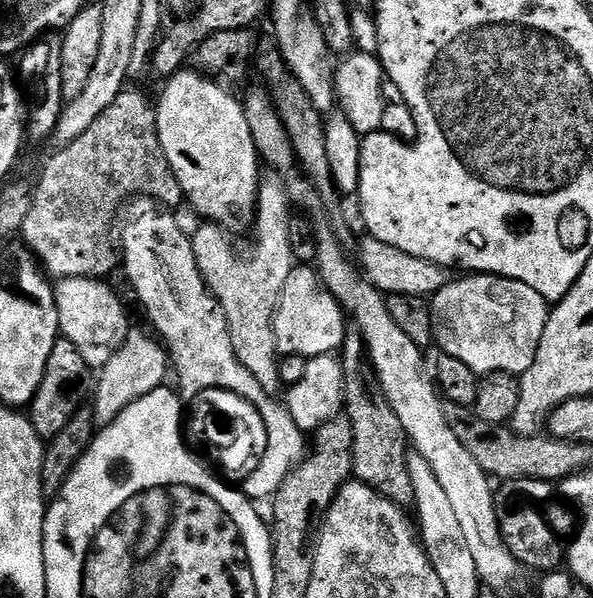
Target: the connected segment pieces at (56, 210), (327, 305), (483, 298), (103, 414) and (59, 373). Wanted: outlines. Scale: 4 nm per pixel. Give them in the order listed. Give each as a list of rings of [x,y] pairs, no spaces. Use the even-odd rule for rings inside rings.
[[[121,92],[110,106],[106,106],[106,110],[102,110],[102,114],[98,114],[96,121],[90,125],[90,130],[86,130],[86,134],[82,134],[82,138],[63,145],[56,151],[60,152],[49,158],[40,181],[35,181],[30,214],[26,214],[22,237],[24,236],[23,243],[40,267],[57,281],[79,276],[108,278],[115,268],[117,271],[121,267],[122,256],[114,247],[112,223],[133,198],[157,201],[168,210],[176,210],[172,208],[185,203],[182,186],[166,158],[158,136],[153,101],[148,101],[140,92]]]
[[[312,266],[293,267],[290,278],[280,295],[274,318],[276,350],[285,356],[331,356],[344,346],[346,312],[339,301],[321,283],[317,269]]]
[[[468,274],[464,280],[453,279],[442,290],[431,297],[432,334],[435,343],[440,344],[439,351],[446,356],[458,358],[458,362],[466,362],[470,370],[477,374],[489,372],[511,372],[522,374],[530,370],[534,358],[538,354],[538,342],[542,342],[542,330],[546,330],[546,322],[550,311],[549,301],[538,294],[526,282],[511,280],[505,276],[487,274]]]
[[[129,331],[124,345],[99,373],[94,384],[94,399],[91,401],[93,404],[90,404],[90,411],[95,416],[97,425],[103,426],[114,422],[114,418],[118,418],[118,414],[122,414],[126,406],[130,406],[138,398],[150,394],[165,383],[164,371],[169,371],[169,357],[165,349],[151,335],[149,336],[144,332]]]
[[[56,340],[54,350],[50,350],[50,362],[46,362],[46,374],[42,374],[42,386],[38,386],[38,394],[34,394],[26,412],[41,440],[53,440],[66,426],[66,422],[82,411],[93,384],[94,369],[88,365],[86,358],[82,358],[82,350],[78,350],[78,346],[69,340]]]

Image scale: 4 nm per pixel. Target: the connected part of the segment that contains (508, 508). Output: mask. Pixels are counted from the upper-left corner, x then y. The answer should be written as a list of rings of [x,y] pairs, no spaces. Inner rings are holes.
[[[505,480],[495,489],[498,526],[517,565],[533,568],[536,574],[557,571],[565,563],[566,548],[560,545],[552,524],[544,515],[553,485],[547,480]]]

